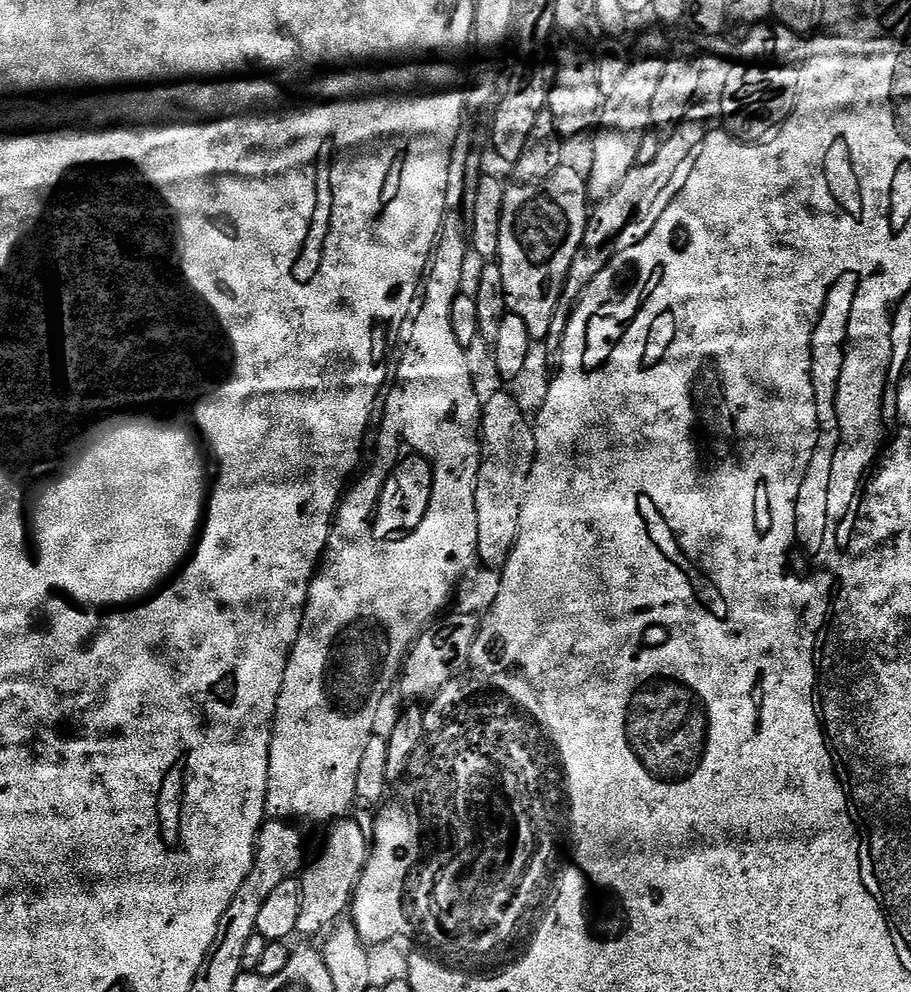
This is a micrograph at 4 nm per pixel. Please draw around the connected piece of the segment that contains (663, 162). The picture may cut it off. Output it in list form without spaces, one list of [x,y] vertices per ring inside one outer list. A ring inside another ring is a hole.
[[[689,118],[683,124],[677,124],[671,129],[668,141],[663,141],[658,150],[658,158],[650,162],[650,166],[635,167],[618,186],[618,190],[604,200],[600,208],[588,217],[588,229],[584,235],[584,245],[578,254],[574,254],[574,262],[570,266],[570,274],[564,283],[564,295],[560,297],[558,306],[554,310],[554,322],[550,322],[550,334],[546,341],[546,347],[552,354],[559,353],[560,343],[566,334],[568,319],[580,302],[581,296],[602,274],[602,270],[611,265],[614,258],[621,256],[630,246],[638,246],[654,230],[658,218],[662,218],[666,206],[678,198],[682,186],[686,186],[686,178],[690,178],[692,164],[696,161],[696,155],[704,144],[706,128],[703,128],[695,118]]]

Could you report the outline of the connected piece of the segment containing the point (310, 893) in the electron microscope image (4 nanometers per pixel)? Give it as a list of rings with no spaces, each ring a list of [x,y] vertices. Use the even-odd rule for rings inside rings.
[[[341,818],[327,829],[324,849],[316,861],[303,869],[300,881],[300,913],[296,932],[304,936],[327,933],[349,911],[350,897],[358,879],[358,873],[370,851],[365,829],[352,818]]]

